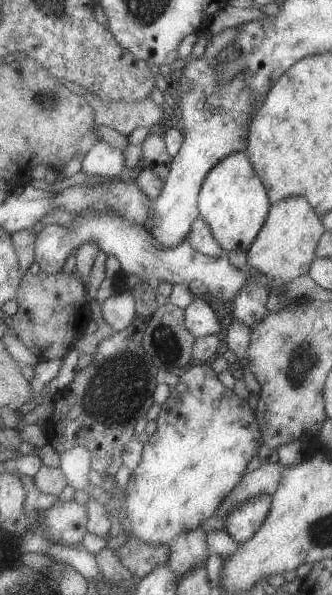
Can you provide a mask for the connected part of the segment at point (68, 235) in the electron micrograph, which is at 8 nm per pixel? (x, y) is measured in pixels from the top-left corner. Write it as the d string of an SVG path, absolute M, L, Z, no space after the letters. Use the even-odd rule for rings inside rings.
M79 213L73 224L67 229L60 225L45 225L35 236L33 261L39 270L47 275L61 271L62 265L68 255L82 243L94 241L98 248L106 255L114 255L119 261L120 268L128 277L132 276L139 281L149 283L167 281L171 285L176 283L201 282L206 293L214 298L232 302L241 288L251 278L251 271L236 268L224 255L211 257L192 248L190 243L180 242L178 245L166 248L159 245L156 239L144 227L129 223L115 213ZM88 241L88 242L87 242Z

